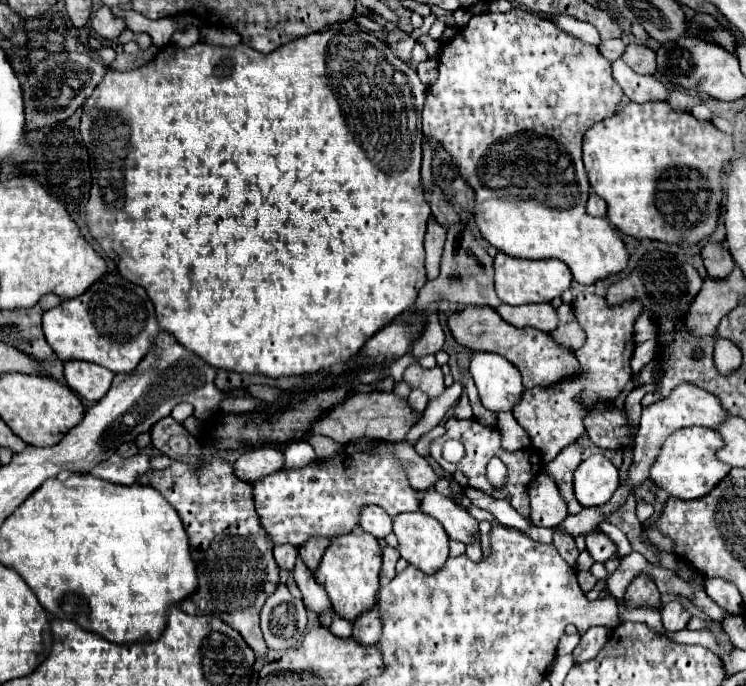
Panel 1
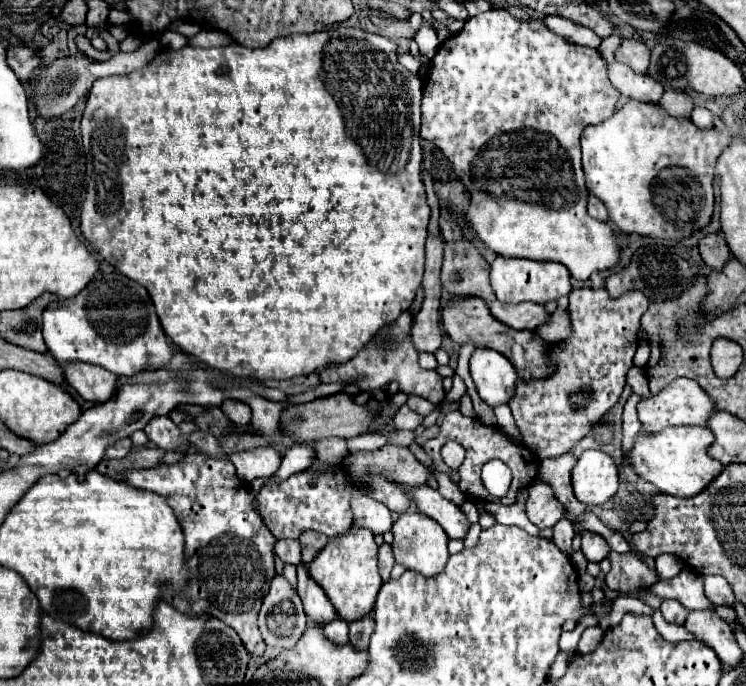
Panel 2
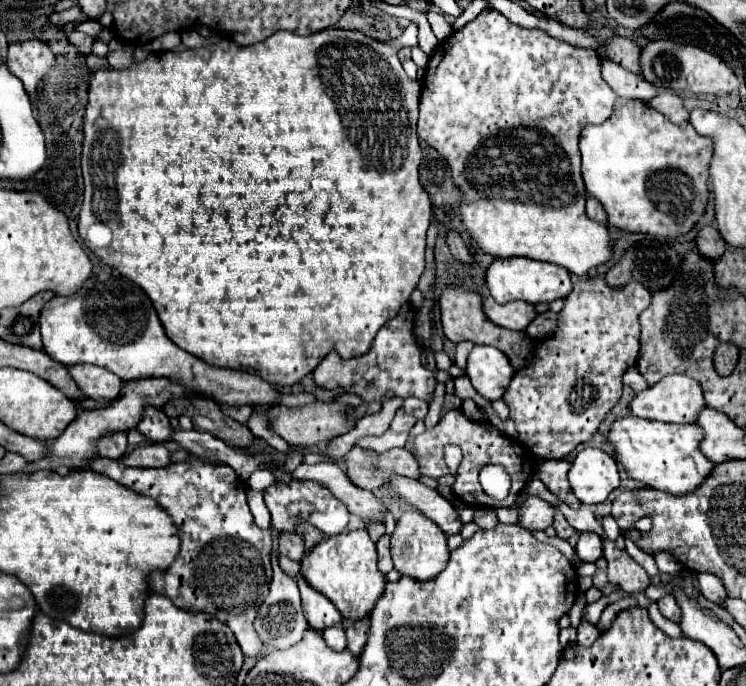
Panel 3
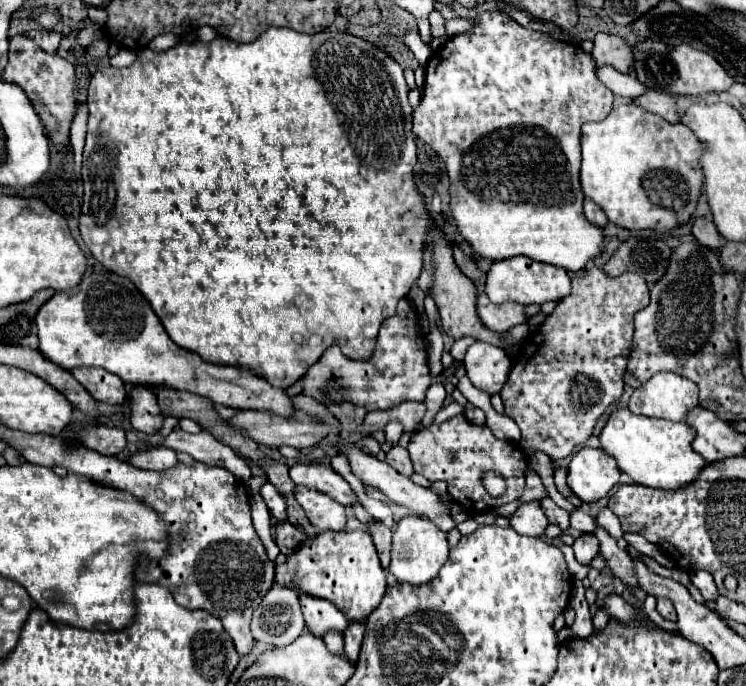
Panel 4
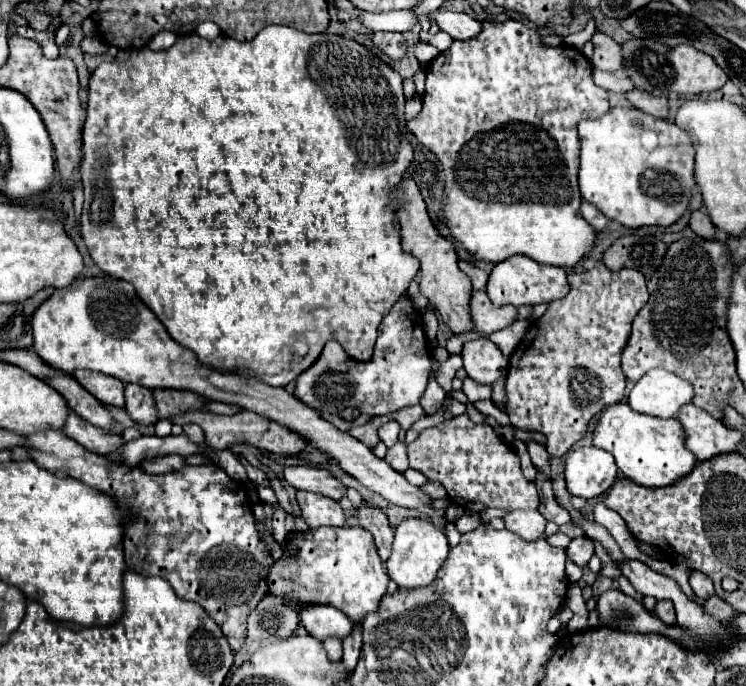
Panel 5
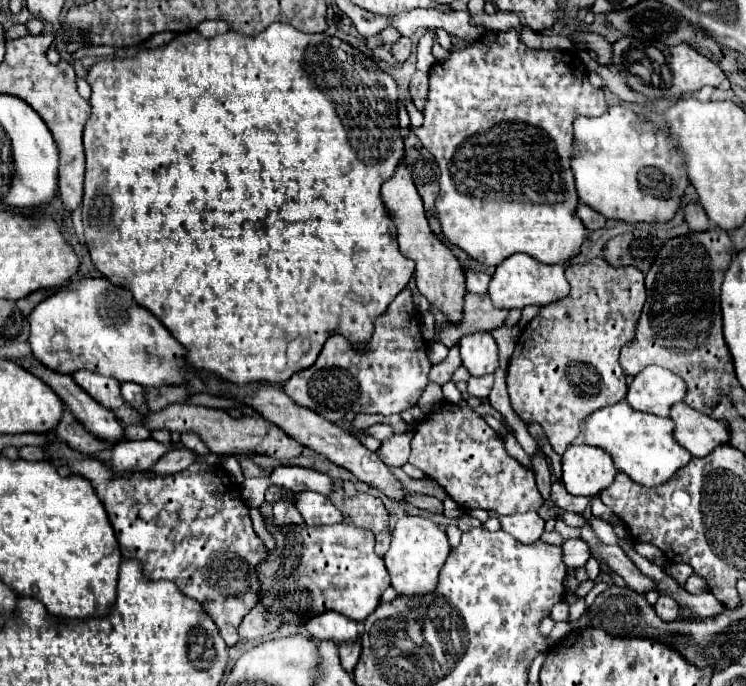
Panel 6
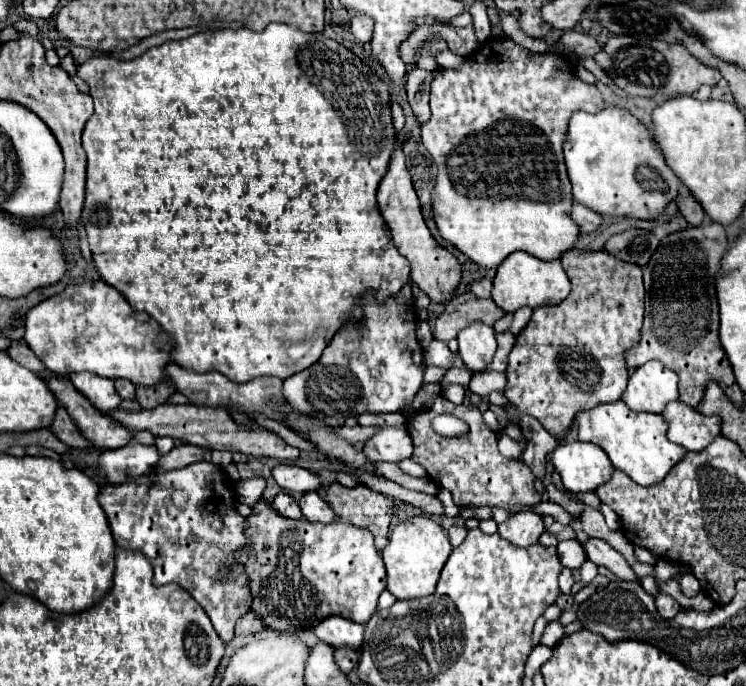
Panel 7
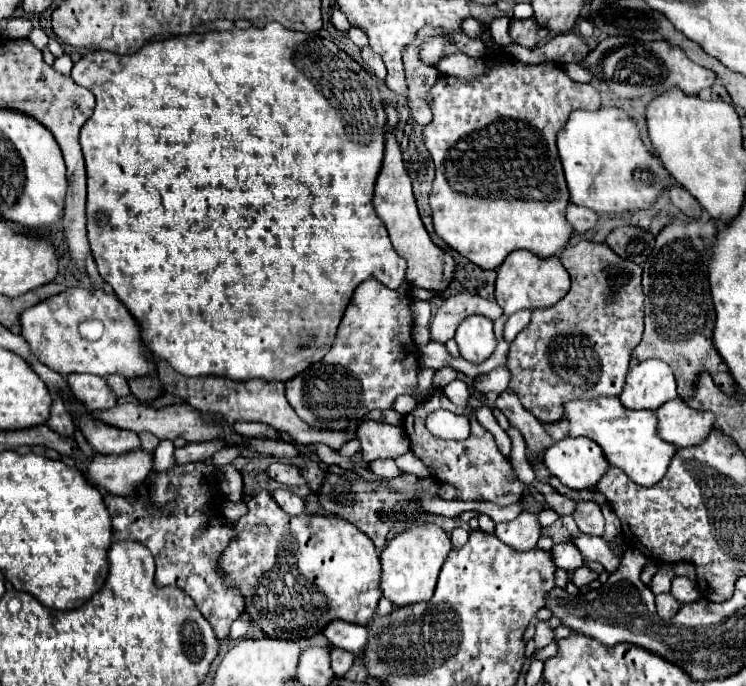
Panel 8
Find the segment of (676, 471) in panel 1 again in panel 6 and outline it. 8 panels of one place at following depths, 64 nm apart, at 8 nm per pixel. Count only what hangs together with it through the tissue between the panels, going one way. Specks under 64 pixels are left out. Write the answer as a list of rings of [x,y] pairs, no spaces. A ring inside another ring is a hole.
[[[624,400],[596,410],[582,424],[584,442],[606,450],[612,456],[614,466],[642,486],[658,486],[666,482],[670,474],[690,462],[692,456],[672,438],[672,430],[674,422],[670,418],[636,412]]]

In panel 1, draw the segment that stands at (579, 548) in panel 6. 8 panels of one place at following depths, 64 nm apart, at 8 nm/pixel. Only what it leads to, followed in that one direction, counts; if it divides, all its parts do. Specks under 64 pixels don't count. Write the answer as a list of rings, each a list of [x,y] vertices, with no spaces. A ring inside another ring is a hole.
[[[596,530],[586,534],[586,550],[594,558],[594,562],[606,562],[616,554],[616,546],[612,544],[612,540],[606,534]]]

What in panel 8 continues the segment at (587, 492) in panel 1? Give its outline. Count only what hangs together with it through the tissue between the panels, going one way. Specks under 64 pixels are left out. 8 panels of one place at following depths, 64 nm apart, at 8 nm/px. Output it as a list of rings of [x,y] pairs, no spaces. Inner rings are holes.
[[[564,438],[546,448],[544,466],[572,490],[594,488],[608,470],[604,452],[590,438]]]

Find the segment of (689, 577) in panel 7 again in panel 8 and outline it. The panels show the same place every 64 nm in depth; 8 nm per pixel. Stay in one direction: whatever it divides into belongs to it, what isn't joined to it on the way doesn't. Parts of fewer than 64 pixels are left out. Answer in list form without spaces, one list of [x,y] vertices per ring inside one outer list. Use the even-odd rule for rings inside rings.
[[[674,576],[674,580],[672,580],[672,588],[670,588],[670,594],[672,594],[680,604],[694,602],[694,600],[700,598],[696,584],[694,584],[692,580],[684,578],[684,576]]]

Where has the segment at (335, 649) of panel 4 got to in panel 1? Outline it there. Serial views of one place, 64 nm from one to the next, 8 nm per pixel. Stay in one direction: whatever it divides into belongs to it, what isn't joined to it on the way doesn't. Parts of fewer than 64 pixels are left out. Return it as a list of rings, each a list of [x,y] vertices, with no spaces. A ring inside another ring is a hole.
[[[334,616],[332,624],[330,624],[328,628],[330,628],[330,632],[332,632],[334,636],[338,636],[338,638],[346,640],[346,638],[350,638],[350,632],[352,632],[352,622],[348,622],[348,620],[344,620],[344,618]]]

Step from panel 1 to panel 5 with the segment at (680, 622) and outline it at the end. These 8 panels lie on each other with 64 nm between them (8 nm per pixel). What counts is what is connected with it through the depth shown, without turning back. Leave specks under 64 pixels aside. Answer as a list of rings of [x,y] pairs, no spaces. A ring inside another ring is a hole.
[[[658,600],[656,602],[656,608],[654,608],[654,614],[666,622],[666,624],[674,624],[676,622],[676,614],[674,614],[674,604],[670,600]]]

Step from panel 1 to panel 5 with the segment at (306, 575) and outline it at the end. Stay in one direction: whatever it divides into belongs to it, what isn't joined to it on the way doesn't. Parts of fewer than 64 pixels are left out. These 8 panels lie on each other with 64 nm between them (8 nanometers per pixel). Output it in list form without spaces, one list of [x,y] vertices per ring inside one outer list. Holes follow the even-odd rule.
[[[308,606],[300,612],[300,620],[308,634],[318,638],[320,642],[326,638],[344,640],[354,630],[354,622],[350,622],[346,614],[332,606]]]

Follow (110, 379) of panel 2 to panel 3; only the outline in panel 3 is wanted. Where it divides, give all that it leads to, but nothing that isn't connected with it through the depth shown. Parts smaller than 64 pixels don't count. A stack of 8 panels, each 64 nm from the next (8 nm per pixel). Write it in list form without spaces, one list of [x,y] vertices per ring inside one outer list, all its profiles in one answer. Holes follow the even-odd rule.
[[[74,364],[68,372],[86,398],[92,398],[104,406],[112,404],[122,392],[122,380],[94,364]]]

